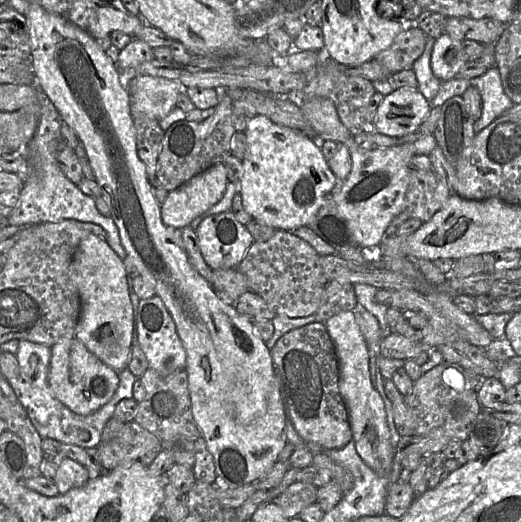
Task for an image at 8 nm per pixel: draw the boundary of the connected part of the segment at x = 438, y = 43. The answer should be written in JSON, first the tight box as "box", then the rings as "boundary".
{"box":[431,33,466,81],"boundary":[[[446,33],[435,40],[431,54],[431,69],[440,81],[456,77],[465,63],[466,53],[462,41]]]}

